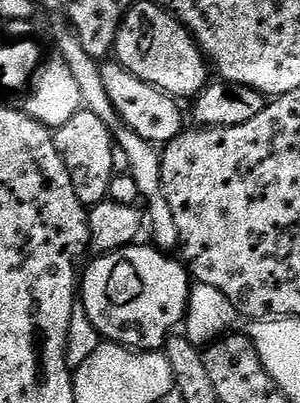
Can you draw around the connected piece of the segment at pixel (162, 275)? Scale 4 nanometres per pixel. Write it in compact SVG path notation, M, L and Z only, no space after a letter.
M135 243L118 249L115 253L95 256L86 269L86 278L80 281L80 307L88 315L99 338L115 345L125 345L139 351L158 351L166 344L166 338L183 324L192 278L183 262L155 249L153 244Z

